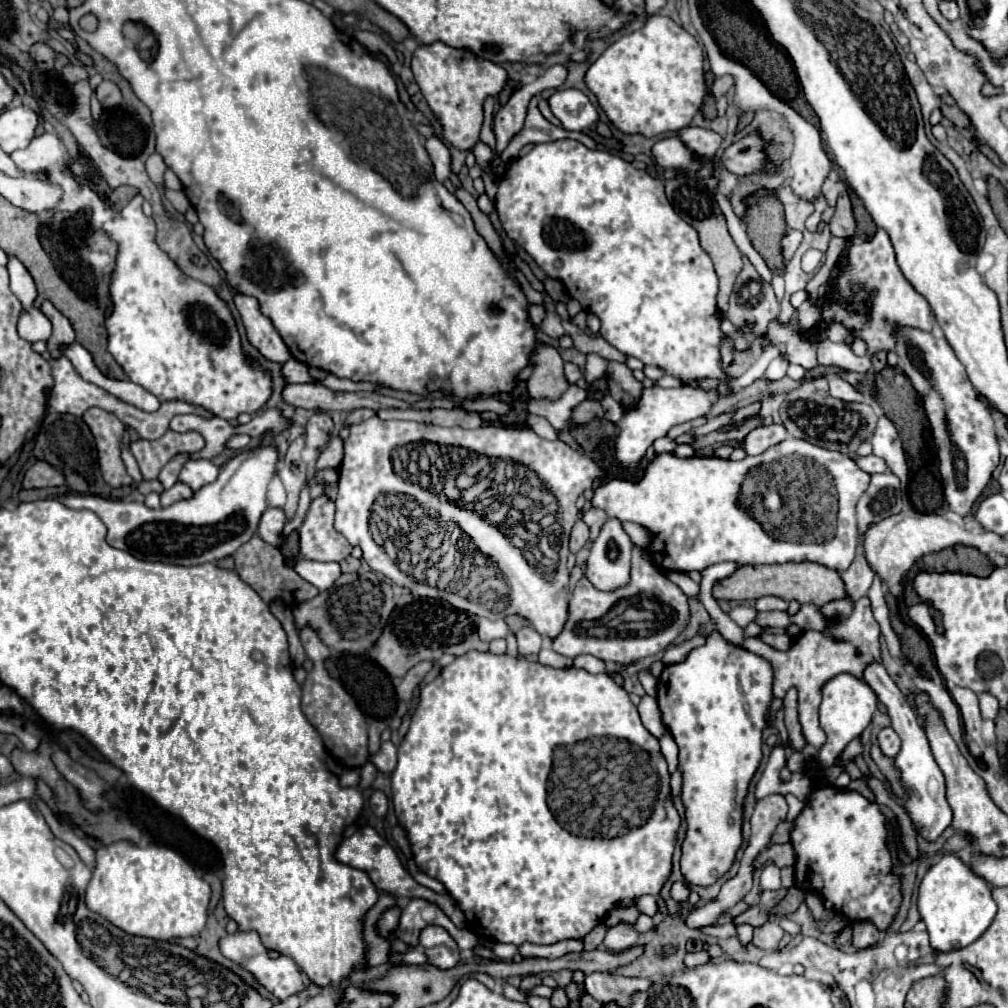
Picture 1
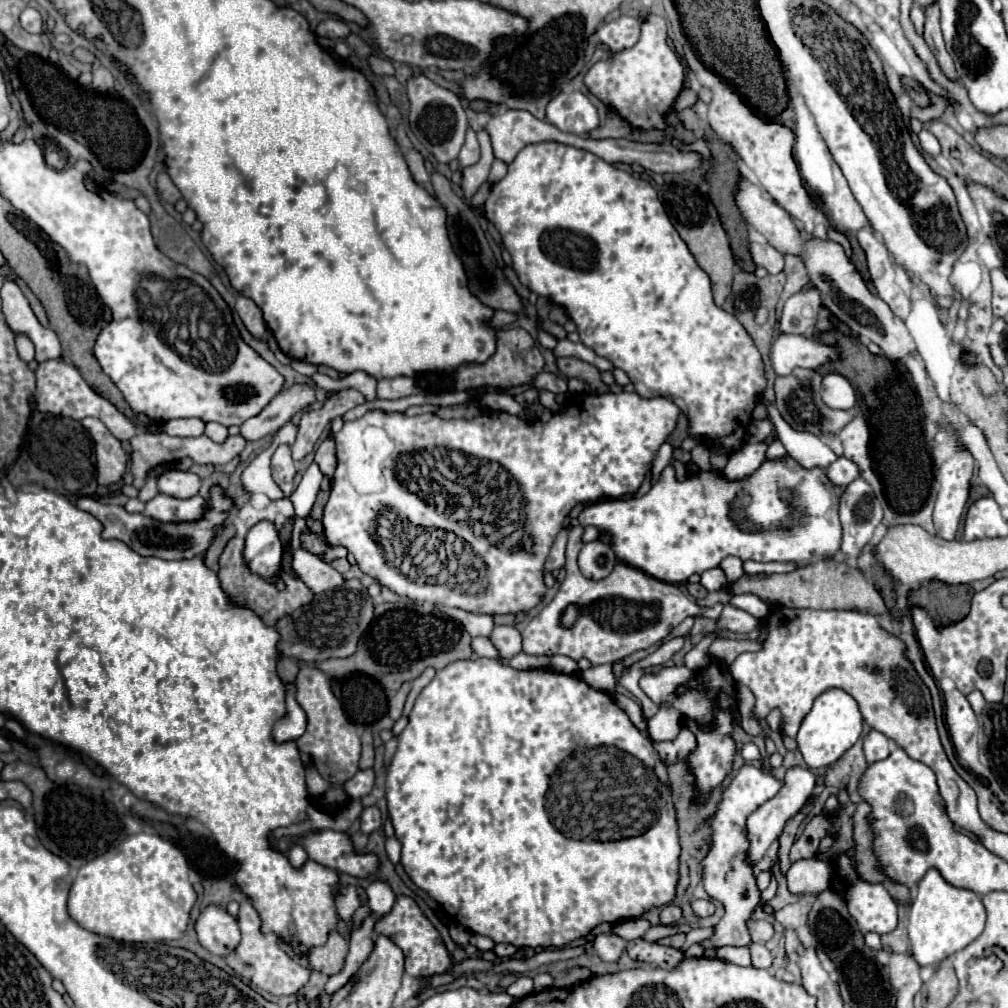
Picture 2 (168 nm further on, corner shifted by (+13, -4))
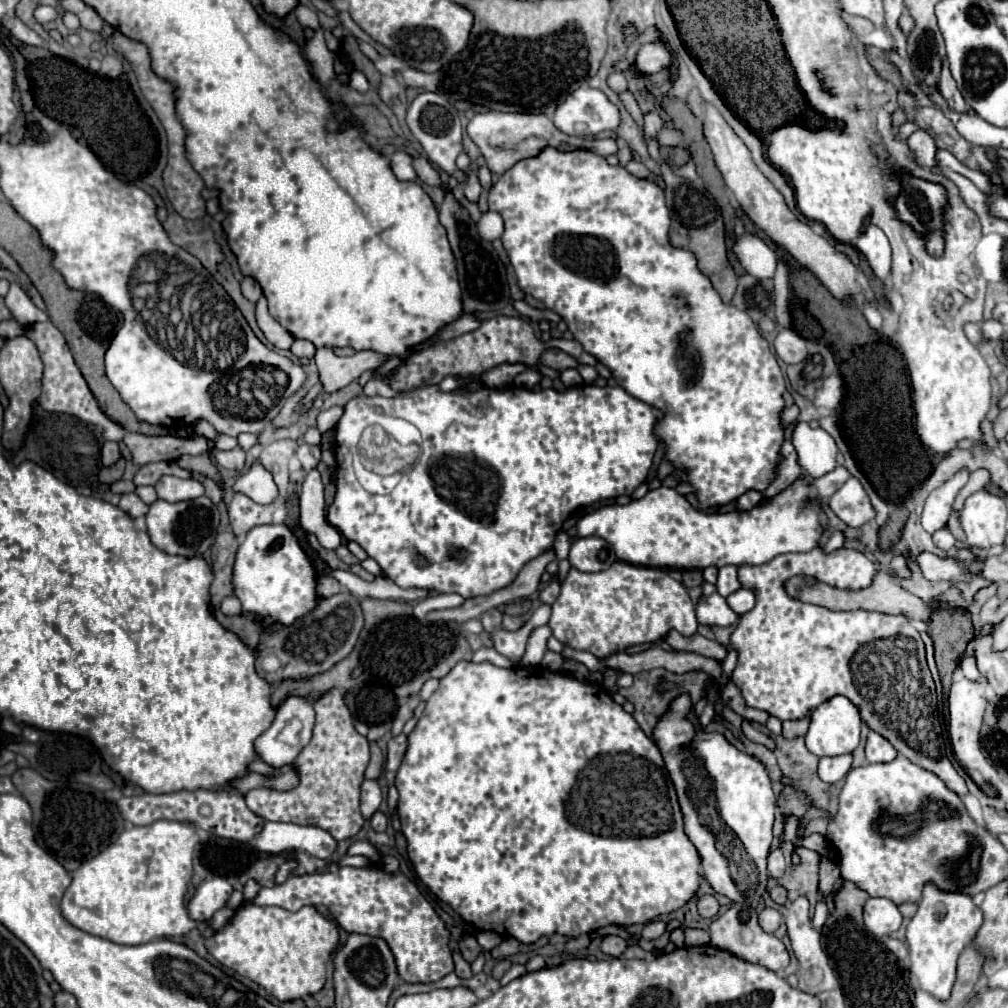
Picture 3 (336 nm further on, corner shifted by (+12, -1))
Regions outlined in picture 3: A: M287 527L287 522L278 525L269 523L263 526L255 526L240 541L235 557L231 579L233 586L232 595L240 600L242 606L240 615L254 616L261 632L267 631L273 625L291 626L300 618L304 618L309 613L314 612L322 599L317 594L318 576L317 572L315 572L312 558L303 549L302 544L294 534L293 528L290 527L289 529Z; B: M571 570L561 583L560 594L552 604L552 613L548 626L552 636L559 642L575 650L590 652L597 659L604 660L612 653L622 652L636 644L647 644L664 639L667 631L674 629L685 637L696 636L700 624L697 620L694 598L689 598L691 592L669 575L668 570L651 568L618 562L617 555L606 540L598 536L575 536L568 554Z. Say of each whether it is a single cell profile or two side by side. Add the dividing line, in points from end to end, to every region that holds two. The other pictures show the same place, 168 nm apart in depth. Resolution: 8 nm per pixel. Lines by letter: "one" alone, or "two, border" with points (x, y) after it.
A: one
B: two, border (617, 562), (597, 572), (586, 572), (571, 567)

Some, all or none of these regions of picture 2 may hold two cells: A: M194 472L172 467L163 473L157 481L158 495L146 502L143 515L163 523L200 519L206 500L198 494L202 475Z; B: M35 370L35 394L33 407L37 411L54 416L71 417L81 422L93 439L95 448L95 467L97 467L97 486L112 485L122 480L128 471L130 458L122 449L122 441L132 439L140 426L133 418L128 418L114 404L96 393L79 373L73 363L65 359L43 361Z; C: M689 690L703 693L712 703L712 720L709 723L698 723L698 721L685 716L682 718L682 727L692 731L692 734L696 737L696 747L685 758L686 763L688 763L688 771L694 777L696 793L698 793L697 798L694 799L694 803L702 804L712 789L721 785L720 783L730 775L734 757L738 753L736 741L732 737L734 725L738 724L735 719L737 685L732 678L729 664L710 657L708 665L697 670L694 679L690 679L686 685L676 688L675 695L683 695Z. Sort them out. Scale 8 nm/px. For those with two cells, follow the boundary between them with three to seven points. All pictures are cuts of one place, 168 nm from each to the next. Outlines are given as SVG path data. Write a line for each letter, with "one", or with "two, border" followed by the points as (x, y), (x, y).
A: two, border (158, 492), (180, 498), (187, 498), (198, 494)
B: two, border (81, 421), (85, 416), (95, 416), (121, 441)
C: one

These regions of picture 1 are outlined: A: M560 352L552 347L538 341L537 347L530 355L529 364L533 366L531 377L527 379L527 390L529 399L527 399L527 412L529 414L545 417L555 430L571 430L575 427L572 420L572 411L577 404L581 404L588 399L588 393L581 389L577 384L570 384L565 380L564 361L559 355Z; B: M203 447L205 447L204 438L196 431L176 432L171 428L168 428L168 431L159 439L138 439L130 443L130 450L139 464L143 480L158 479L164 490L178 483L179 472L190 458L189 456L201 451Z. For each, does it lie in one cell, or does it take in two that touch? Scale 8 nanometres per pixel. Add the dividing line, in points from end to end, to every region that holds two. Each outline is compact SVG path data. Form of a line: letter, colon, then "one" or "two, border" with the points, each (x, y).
A: two, border (570, 384), (555, 398), (535, 398), (530, 396)
B: two, border (188, 456), (184, 452), (175, 454), (160, 469), (157, 475), (158, 478)

